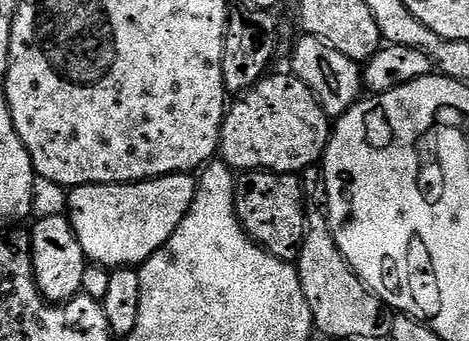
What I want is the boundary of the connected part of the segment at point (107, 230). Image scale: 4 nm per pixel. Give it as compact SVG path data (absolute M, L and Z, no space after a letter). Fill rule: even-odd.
M177 172L155 180L140 180L136 184L81 184L68 192L68 219L76 230L76 238L87 261L102 265L107 270L141 266L156 250L166 247L176 226L188 214L198 185L193 175Z

